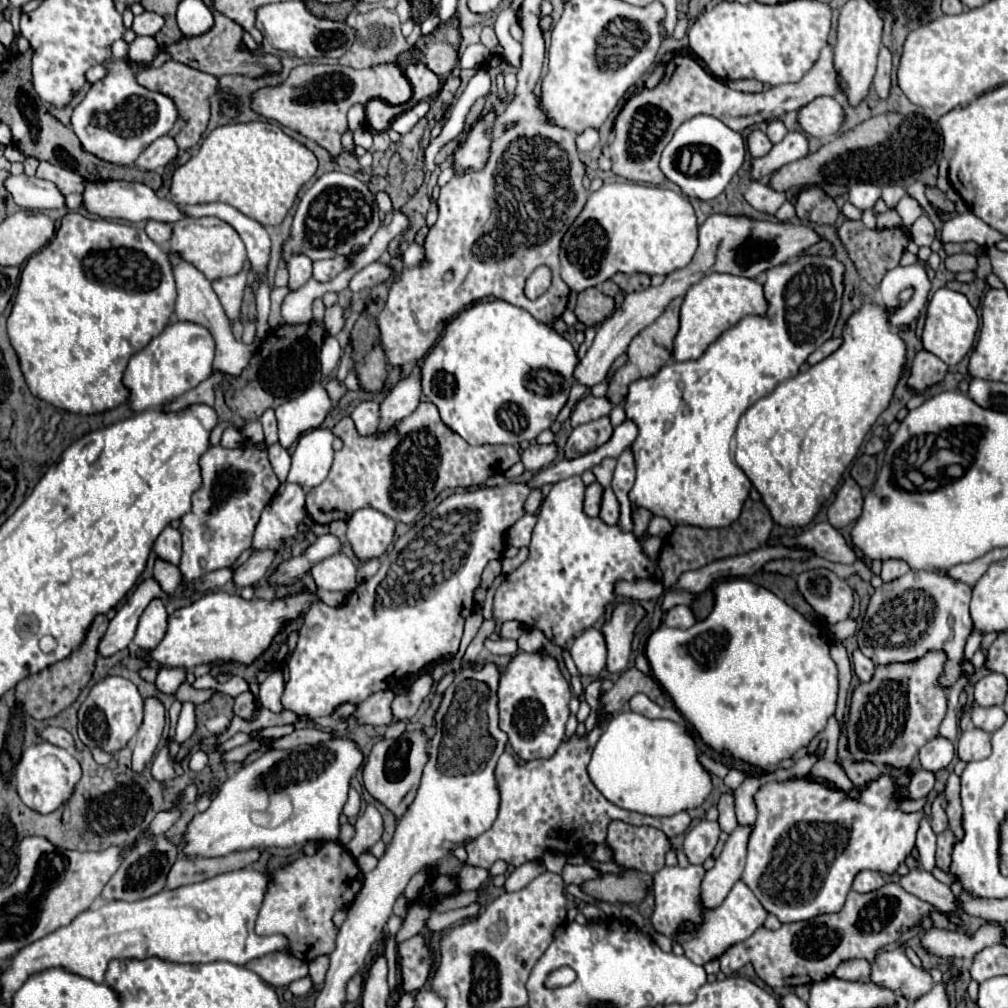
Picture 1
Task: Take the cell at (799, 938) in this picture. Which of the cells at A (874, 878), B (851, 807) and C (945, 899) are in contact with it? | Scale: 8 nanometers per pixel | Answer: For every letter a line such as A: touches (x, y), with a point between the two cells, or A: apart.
A: touches (870, 891)
B: touches (820, 914)
C: touches (918, 897)

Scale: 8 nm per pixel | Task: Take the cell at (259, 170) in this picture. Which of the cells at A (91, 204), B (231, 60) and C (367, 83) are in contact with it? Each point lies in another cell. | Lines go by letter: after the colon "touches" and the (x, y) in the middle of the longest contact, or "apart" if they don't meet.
A: touches (172, 201)
B: apart
C: touches (274, 122)

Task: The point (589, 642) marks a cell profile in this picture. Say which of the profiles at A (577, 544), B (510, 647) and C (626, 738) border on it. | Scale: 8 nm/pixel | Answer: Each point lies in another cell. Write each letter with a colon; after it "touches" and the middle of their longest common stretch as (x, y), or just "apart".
A: touches (581, 632)
B: apart
C: apart

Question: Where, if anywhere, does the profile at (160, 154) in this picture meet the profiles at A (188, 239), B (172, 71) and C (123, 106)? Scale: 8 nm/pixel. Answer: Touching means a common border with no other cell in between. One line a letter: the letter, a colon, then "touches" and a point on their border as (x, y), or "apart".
A: apart
B: touches (177, 144)
C: touches (148, 146)

